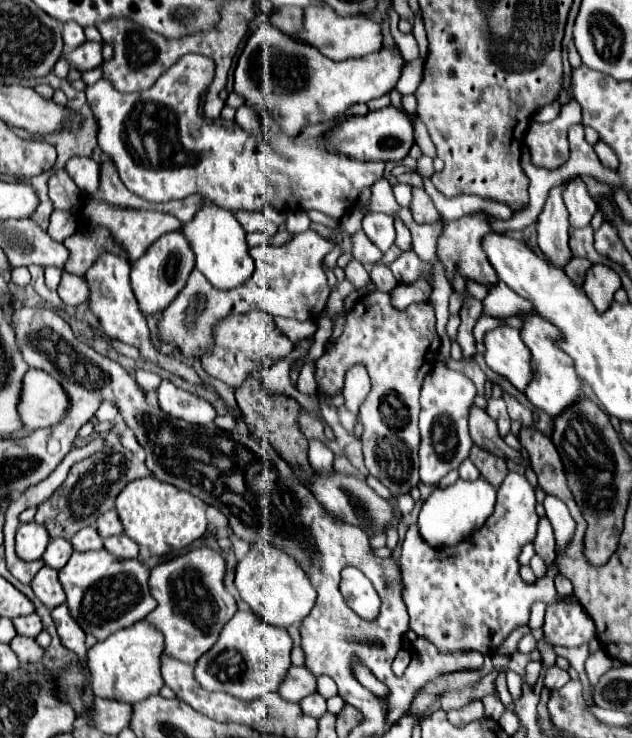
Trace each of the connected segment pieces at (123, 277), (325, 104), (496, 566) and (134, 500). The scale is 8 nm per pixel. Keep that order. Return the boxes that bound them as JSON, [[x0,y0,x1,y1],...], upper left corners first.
[[86,253,214,389],[234,23,404,135],[400,471,578,655],[116,477,208,557]]

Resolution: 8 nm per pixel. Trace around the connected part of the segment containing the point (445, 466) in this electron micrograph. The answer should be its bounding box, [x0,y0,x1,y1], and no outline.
[420,365,476,485]

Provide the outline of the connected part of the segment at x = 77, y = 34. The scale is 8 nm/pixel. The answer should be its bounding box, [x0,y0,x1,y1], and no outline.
[62,23,86,49]

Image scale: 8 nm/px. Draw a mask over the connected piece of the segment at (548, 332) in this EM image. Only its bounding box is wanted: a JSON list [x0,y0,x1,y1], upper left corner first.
[520,313,582,419]

